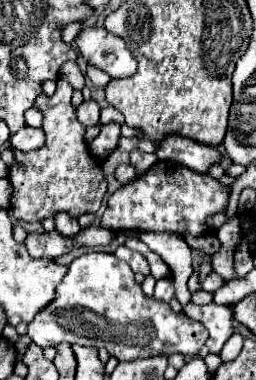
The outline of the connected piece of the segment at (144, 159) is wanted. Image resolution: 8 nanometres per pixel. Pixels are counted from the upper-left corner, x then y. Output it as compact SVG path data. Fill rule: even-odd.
M137 149L131 151L131 159L139 159L137 165L133 165L135 171L137 171L137 177L143 175L143 171L147 173L147 169L149 169L151 165L155 165L155 161L157 161L157 157L155 157L153 153L143 153L143 151L137 151Z

